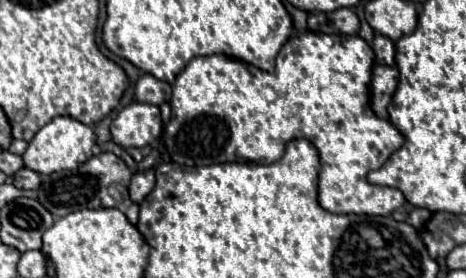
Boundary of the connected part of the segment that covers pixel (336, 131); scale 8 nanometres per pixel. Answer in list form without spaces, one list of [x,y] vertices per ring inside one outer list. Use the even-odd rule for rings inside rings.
[[[305,31],[301,35],[291,37],[277,55],[275,73],[265,73],[259,69],[249,71],[243,61],[225,57],[225,55],[209,55],[195,57],[191,63],[179,73],[173,83],[171,97],[171,121],[165,133],[165,149],[171,159],[181,165],[213,165],[227,161],[257,161],[259,165],[275,163],[285,145],[291,139],[307,139],[311,141],[321,157],[321,173],[319,173],[319,203],[323,209],[331,213],[357,213],[357,215],[391,215],[405,203],[405,197],[395,187],[377,187],[367,181],[367,173],[379,169],[401,145],[403,135],[397,127],[387,121],[387,105],[395,93],[399,83],[397,67],[377,65],[373,69],[371,83],[371,67],[375,63],[375,53],[371,45],[359,35],[339,35],[311,33]],[[369,85],[373,85],[373,99],[369,105]]]

